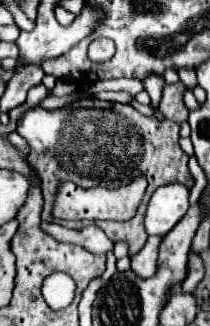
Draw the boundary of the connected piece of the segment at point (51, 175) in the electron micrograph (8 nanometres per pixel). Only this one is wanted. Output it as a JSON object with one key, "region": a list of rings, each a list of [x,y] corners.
{"region":[[[84,99],[78,103],[72,103],[70,107],[58,109],[58,111],[46,111],[42,107],[28,109],[16,129],[30,145],[30,165],[36,169],[42,177],[42,195],[44,195],[44,221],[54,221],[52,217],[52,201],[58,191],[58,187],[66,181],[76,183],[78,187],[92,189],[96,185],[104,187],[122,187],[132,183],[138,175],[144,175],[148,181],[148,195],[152,195],[160,185],[164,183],[184,183],[186,187],[192,187],[194,179],[188,169],[188,155],[178,145],[178,131],[180,127],[174,121],[156,121],[154,117],[146,117],[140,111],[136,111],[132,105],[122,103],[110,103],[110,101],[98,101],[98,99]]]}

